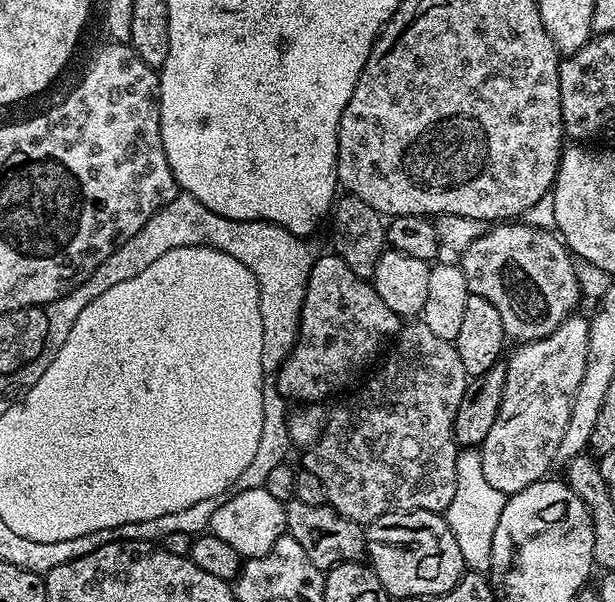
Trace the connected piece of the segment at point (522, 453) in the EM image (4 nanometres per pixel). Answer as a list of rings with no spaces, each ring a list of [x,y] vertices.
[[[579,314],[565,318],[553,333],[528,343],[521,343],[517,352],[506,360],[506,386],[502,394],[502,404],[498,410],[498,418],[494,418],[494,426],[490,426],[490,434],[486,434],[484,443],[478,451],[482,458],[482,474],[486,474],[486,482],[494,486],[494,490],[505,494],[513,494],[525,490],[532,483],[538,483],[549,475],[548,467],[556,460],[558,442],[566,432],[566,422],[570,422],[572,399],[582,382],[582,374],[586,370],[588,357],[588,325]]]

